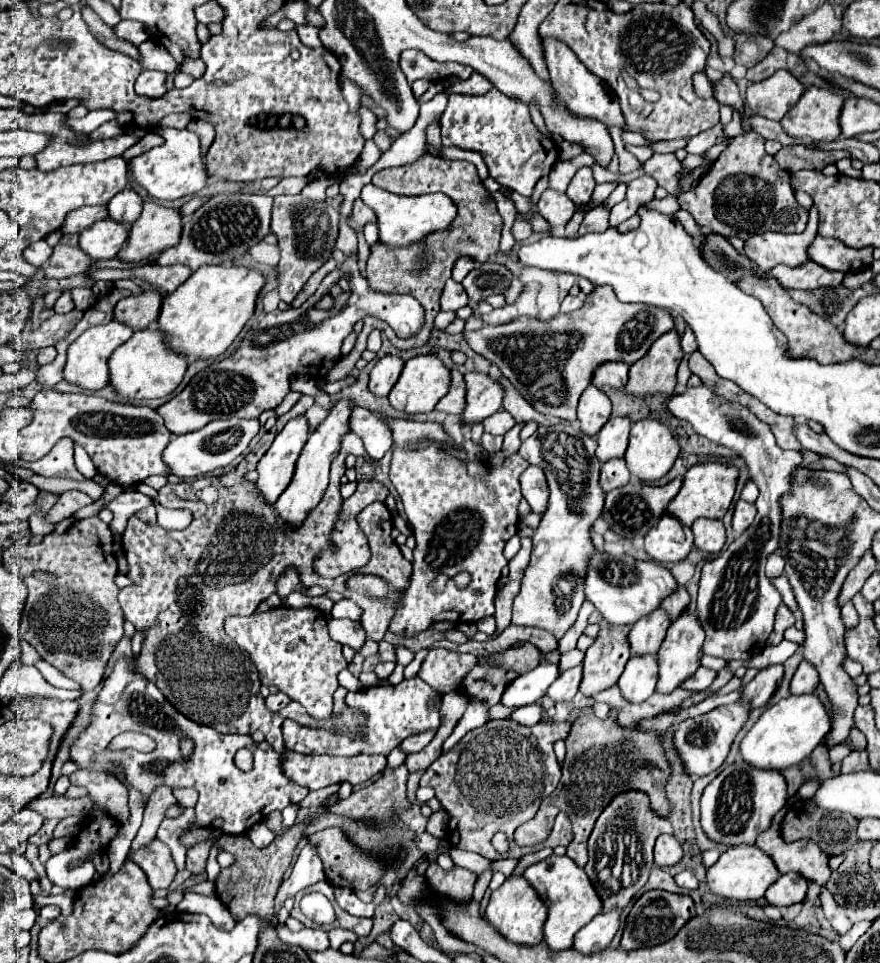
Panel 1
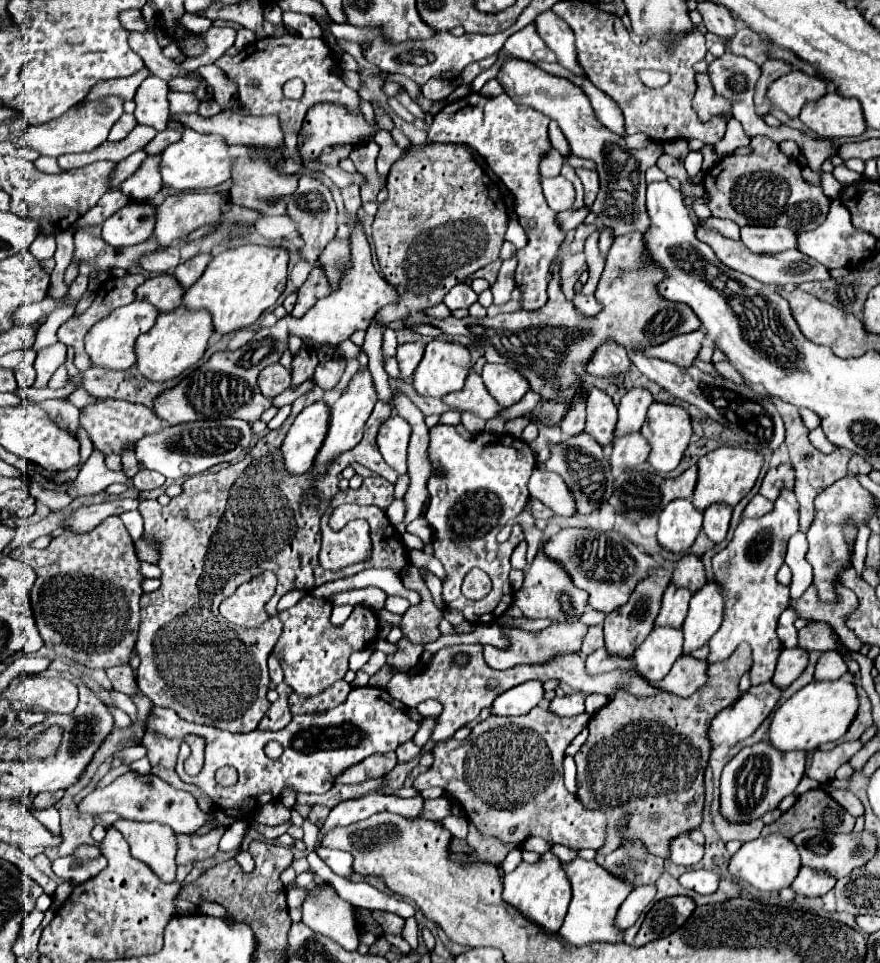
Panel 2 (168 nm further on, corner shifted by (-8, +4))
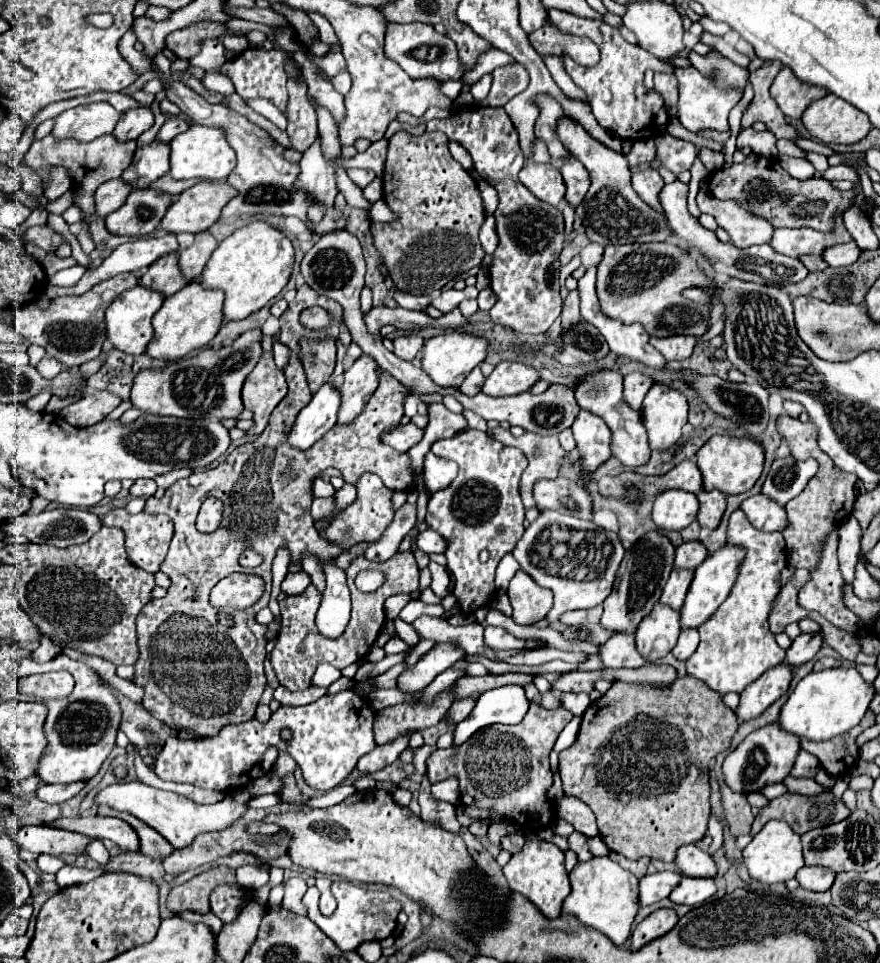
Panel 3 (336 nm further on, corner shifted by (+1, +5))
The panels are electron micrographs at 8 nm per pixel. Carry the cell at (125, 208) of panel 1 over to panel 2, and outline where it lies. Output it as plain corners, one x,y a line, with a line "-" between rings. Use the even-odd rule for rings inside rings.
149,155
139,167
139,171
119,185
119,189
131,201
137,201
137,203
153,201
155,195
161,191
161,187
163,187
163,181
159,175
159,155

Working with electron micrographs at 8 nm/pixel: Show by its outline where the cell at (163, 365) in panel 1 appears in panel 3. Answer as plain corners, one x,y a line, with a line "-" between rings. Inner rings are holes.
188,282
182,290
168,296
162,304
162,308
154,314
154,338
148,344
146,354
152,358
160,358
166,362
178,360
194,350
204,348
220,330
222,326
222,304
224,304
224,292
218,292
218,288
202,288
200,282

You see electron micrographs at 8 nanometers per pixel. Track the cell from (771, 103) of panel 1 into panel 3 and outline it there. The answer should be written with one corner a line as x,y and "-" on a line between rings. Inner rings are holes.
782,68
782,72
776,76
770,92
772,92
772,98
776,100
776,104
780,106
780,110
784,112
784,116
788,116
788,118
800,118
802,112
804,112
814,100
824,98
826,94
830,94
830,92
826,92
826,88
818,88
818,86
814,86
814,84
802,84
802,80
798,80
798,78
794,76
794,72
790,72
790,68

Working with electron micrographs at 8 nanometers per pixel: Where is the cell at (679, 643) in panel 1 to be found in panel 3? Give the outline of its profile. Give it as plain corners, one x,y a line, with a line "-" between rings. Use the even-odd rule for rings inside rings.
724,544
716,552
708,554
708,558
696,568
694,580
692,580
688,596
686,596
686,602
682,606
682,628
698,628
728,598
728,594
730,594
730,590
734,586
736,574
738,574
738,564
742,562
744,554
746,552
742,552
742,548
738,548
734,544

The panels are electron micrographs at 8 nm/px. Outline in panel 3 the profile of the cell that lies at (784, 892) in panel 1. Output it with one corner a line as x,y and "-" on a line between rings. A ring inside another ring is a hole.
804,866
798,874
796,880
800,882
802,888
812,890
812,892
826,892
832,888
836,874
830,868
822,866

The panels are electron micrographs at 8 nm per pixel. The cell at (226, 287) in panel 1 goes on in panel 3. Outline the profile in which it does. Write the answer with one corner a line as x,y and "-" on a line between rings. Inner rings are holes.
252,222
224,238
212,252
204,272
204,288
222,288
226,292
224,318
242,320
276,298
288,284
294,268
294,246
278,228
266,222

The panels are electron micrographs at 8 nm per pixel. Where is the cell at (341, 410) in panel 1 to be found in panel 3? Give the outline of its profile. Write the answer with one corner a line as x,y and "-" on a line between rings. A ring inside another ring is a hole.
362,354
346,372
340,388
342,406
338,412
338,424
350,424
354,416
362,412
374,390
378,388
380,368
372,356

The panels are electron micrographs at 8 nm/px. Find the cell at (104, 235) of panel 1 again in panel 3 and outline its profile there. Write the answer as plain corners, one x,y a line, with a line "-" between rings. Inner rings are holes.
154,188
132,190
128,200
106,216
106,228
118,236
152,234
172,204
172,194

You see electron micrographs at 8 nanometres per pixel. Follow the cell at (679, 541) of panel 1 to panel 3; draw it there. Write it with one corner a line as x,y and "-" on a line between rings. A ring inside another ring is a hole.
666,490
656,496
652,520
660,530
670,532
686,528
692,520
696,520
696,514
698,514
696,494
682,490

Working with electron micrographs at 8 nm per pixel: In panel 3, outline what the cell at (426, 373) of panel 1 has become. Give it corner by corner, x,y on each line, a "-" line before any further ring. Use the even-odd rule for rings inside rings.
454,330
454,332
440,334
440,336
434,336
434,338
426,340
424,358
422,358
422,370
428,372
428,376
442,388
458,388
462,384
462,380
478,364
482,364
486,360
486,354
488,354
488,342
482,336

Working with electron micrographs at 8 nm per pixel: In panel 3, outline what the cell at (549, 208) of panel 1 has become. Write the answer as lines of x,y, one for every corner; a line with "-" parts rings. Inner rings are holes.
526,162
520,172
520,182
540,200
556,206
564,198
564,180
556,164

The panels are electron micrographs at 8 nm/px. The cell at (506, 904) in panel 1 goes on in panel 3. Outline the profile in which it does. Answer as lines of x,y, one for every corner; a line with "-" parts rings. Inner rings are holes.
530,840
526,846
516,852
510,862
504,866
504,876
510,888
522,896
526,896
544,916
558,918
562,912
562,902
570,894
570,880
564,868
564,852
554,844

